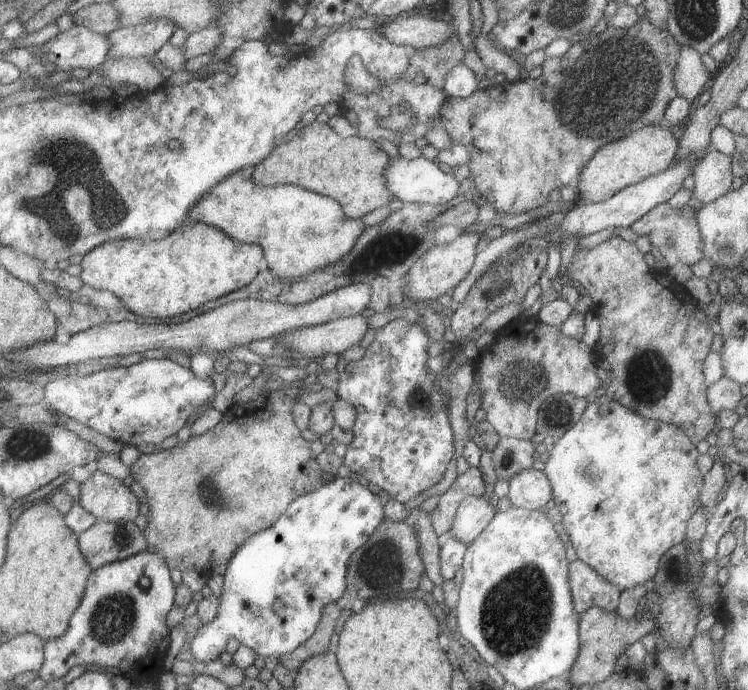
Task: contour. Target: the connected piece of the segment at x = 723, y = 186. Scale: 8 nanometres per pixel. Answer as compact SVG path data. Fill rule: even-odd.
M710 148L697 161L691 180L692 201L697 205L709 204L732 189L731 157Z

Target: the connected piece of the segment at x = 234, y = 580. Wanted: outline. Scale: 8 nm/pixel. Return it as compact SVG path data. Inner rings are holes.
M351 477L336 478L334 482L327 484L325 487L297 498L297 501L294 501L292 505L289 506L289 509L280 521L268 530L262 531L261 533L255 534L252 538L249 538L249 541L245 542L244 546L241 546L241 549L233 556L232 561L229 562L227 573L224 575L223 590L219 596L220 604L217 618L213 618L213 620L207 622L207 624L203 623L201 628L198 629L194 639L189 645L193 658L201 662L213 662L213 660L217 660L217 658L221 656L221 652L227 650L227 644L229 644L229 640L231 639L237 640L240 646L251 648L257 655L263 656L264 659L267 657L277 657L279 659L295 652L301 644L307 642L313 634L317 633L317 628L319 628L321 624L325 606L337 603L339 598L345 594L345 590L348 590L349 562L352 560L353 554L356 553L361 546L369 542L375 530L377 530L381 522L384 522L385 519L385 508L383 507L381 498L379 498L379 494L375 494L375 492L371 492L369 488L366 488L365 482L361 479L351 479Z

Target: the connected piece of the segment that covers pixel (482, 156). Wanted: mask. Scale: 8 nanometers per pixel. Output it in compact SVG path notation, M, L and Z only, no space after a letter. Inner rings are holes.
M645 16L638 18L637 22L629 28L612 28L605 27L600 33L586 32L578 39L578 42L570 43L569 49L563 56L559 58L545 57L541 64L541 74L535 80L521 78L519 81L505 80L498 86L476 89L467 98L457 98L447 96L446 102L440 110L440 117L443 121L443 126L452 144L465 146L469 152L469 180L473 182L475 190L480 197L485 198L487 205L495 210L498 216L504 214L521 214L540 207L548 202L548 193L553 189L560 189L563 186L569 186L575 190L578 184L579 174L585 168L585 164L589 162L591 156L598 149L607 145L609 142L615 142L633 131L641 129L643 126L663 125L665 110L667 104L676 98L677 92L673 87L672 75L674 68L677 65L680 47L677 42L671 37L671 34L664 29L659 29L648 22ZM547 88L553 89L554 96L552 100L544 100L541 93Z

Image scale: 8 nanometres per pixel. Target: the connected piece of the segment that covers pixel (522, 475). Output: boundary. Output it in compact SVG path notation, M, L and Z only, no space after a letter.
M521 470L521 472L508 480L508 505L527 510L539 510L552 499L551 486L543 471Z

